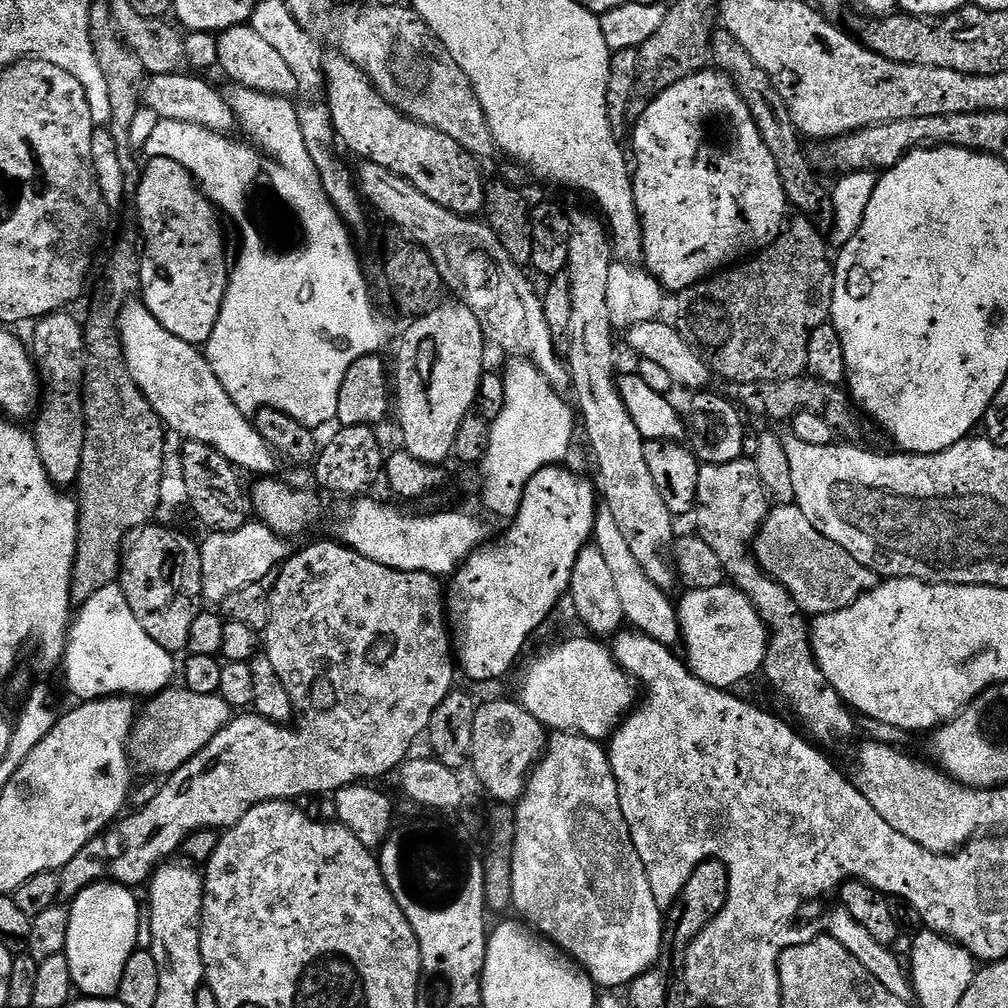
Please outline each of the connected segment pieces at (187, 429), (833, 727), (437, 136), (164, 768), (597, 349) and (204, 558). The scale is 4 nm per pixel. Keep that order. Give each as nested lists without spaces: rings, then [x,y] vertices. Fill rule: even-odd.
[[[136,298],[129,299],[128,303],[119,309],[118,323],[128,372],[150,402],[150,406],[171,431],[173,428],[178,435],[184,436],[185,441],[202,442],[218,450],[218,454],[236,465],[237,469],[249,468],[252,472],[260,472],[256,474],[275,473],[272,471],[276,468],[277,453],[261,438],[255,423],[241,412],[230,394],[226,394],[222,382],[218,382],[214,370],[208,365],[207,355],[197,345],[182,342],[182,338],[174,338],[174,334],[170,334],[170,330],[166,330],[166,326],[162,326],[162,322],[158,322],[158,318],[154,318],[147,306]]]
[[[741,458],[725,464],[704,464],[700,469],[698,486],[700,505],[694,512],[695,531],[704,539],[706,546],[718,554],[725,577],[737,590],[746,594],[746,598],[750,598],[768,626],[770,639],[763,675],[768,675],[769,682],[792,703],[801,722],[813,732],[811,735],[821,745],[850,739],[856,728],[858,732],[857,717],[841,701],[838,690],[830,686],[826,674],[820,669],[816,651],[812,649],[809,617],[800,609],[798,602],[794,602],[794,594],[790,594],[786,586],[776,583],[762,571],[750,551],[750,545],[755,541],[770,511],[770,497],[764,489],[762,474],[758,472],[755,459]]]
[[[329,55],[323,69],[332,125],[342,144],[344,140],[345,146],[354,155],[361,156],[361,161],[386,166],[386,170],[406,178],[422,190],[430,202],[438,202],[438,206],[454,214],[476,218],[483,208],[485,211],[486,177],[480,173],[481,161],[477,157],[458,146],[454,138],[442,134],[442,130],[422,126],[417,120],[403,116],[393,104],[384,101],[367,74],[344,56]]]
[[[169,686],[143,705],[128,738],[128,754],[137,769],[167,778],[198,754],[234,719],[234,710],[219,696],[194,694],[183,686]]]
[[[588,220],[581,228],[580,225],[573,227],[570,234],[570,254],[566,269],[574,302],[570,384],[573,389],[576,387],[575,403],[582,417],[582,428],[583,431],[584,428],[588,431],[592,452],[596,455],[597,466],[600,467],[600,478],[604,482],[602,494],[608,498],[607,511],[614,514],[614,522],[618,522],[622,538],[626,538],[626,544],[630,546],[634,558],[638,558],[642,570],[646,570],[650,580],[659,588],[672,590],[678,584],[678,573],[670,559],[670,549],[674,544],[674,517],[666,506],[663,492],[658,490],[652,465],[648,463],[644,435],[634,424],[634,418],[630,418],[630,410],[626,410],[620,397],[616,344],[612,341],[614,329],[608,301],[614,253],[609,229],[601,224],[596,220]]]
[[[250,522],[233,532],[212,532],[200,544],[200,561],[202,562],[203,599],[212,606],[223,605],[230,594],[246,590],[246,586],[264,584],[267,576],[271,577],[280,565],[288,559],[289,541],[276,536],[266,525]]]

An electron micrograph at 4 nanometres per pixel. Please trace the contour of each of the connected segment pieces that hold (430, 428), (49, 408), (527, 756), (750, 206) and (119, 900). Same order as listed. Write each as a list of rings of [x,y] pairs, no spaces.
[[[452,298],[452,301],[442,302],[432,312],[425,316],[413,319],[408,325],[408,333],[404,336],[404,345],[400,348],[398,359],[403,362],[406,369],[406,378],[398,382],[398,386],[402,388],[402,392],[398,394],[398,408],[401,408],[404,413],[400,416],[400,428],[404,431],[403,447],[416,460],[422,461],[424,464],[435,464],[437,466],[443,465],[444,459],[451,454],[452,451],[457,451],[458,441],[462,436],[462,429],[464,426],[464,419],[477,407],[480,398],[480,379],[485,374],[486,365],[484,365],[484,344],[486,345],[486,329],[481,324],[479,317],[476,316],[474,310],[469,304],[461,302],[459,299]]]
[[[61,310],[51,312],[50,315],[35,321],[32,332],[32,344],[30,340],[30,352],[38,361],[38,376],[42,381],[42,403],[35,417],[36,428],[34,435],[38,446],[38,458],[42,458],[42,466],[46,474],[57,488],[68,490],[75,485],[80,478],[82,466],[82,446],[86,438],[86,422],[84,421],[84,330],[81,321],[76,321],[71,316],[71,311]]]
[[[488,700],[485,704],[483,701],[477,707],[470,768],[476,771],[481,786],[493,796],[493,801],[515,805],[524,797],[529,777],[544,755],[546,729],[523,704],[512,700]]]
[[[705,70],[686,78],[682,82],[672,84],[659,93],[660,97],[649,106],[640,120],[640,125],[631,133],[632,144],[636,147],[636,160],[634,156],[634,183],[636,185],[636,205],[640,211],[640,224],[644,227],[644,258],[643,263],[647,271],[651,272],[669,293],[684,292],[687,288],[695,289],[701,282],[709,279],[713,274],[759,253],[770,247],[780,237],[789,223],[790,205],[784,183],[780,177],[778,166],[774,162],[774,154],[770,154],[770,146],[762,138],[756,120],[752,117],[747,102],[740,96],[739,89],[732,77],[723,71]]]
[[[101,882],[84,888],[71,901],[70,930],[62,955],[70,962],[72,987],[81,997],[106,1000],[119,993],[126,964],[138,950],[140,924],[142,928],[142,904],[132,892],[123,884]]]

